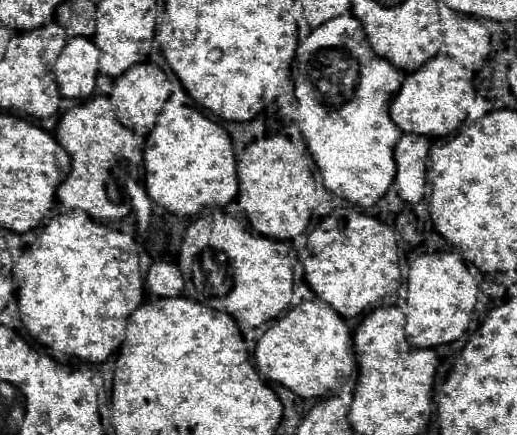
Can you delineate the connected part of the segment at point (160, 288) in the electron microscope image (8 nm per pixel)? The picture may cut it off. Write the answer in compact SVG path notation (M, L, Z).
M157 261L147 269L147 285L149 289L159 295L159 297L169 297L175 295L181 289L181 279L179 271L173 263L169 261Z

